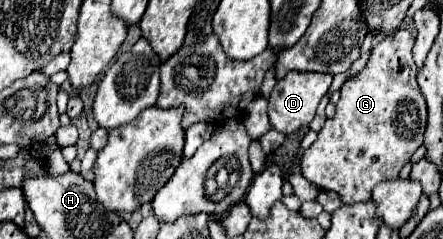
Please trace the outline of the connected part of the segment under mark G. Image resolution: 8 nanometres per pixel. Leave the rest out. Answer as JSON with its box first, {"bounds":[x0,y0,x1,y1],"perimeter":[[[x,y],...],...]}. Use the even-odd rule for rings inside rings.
{"bounds":[301,30,427,204],"perimeter":[[[395,30],[373,48],[369,62],[357,76],[357,80],[349,80],[341,86],[341,100],[337,102],[335,116],[327,118],[323,130],[317,134],[317,140],[311,148],[305,150],[301,158],[303,176],[319,190],[337,192],[343,204],[369,202],[373,186],[381,180],[391,180],[399,176],[401,168],[411,160],[413,152],[423,144],[427,106],[417,86],[417,66],[411,54],[413,42],[415,36],[409,30]]]}

